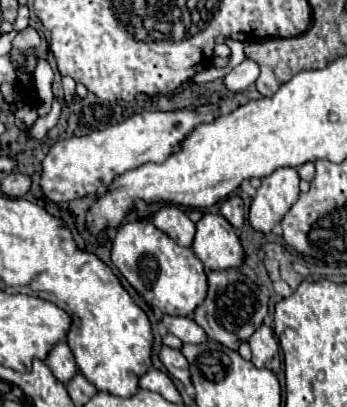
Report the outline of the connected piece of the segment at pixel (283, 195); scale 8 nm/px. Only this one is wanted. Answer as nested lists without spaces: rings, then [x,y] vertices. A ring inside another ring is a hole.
[[[281,167],[275,173],[271,173],[269,177],[263,177],[261,181],[263,183],[257,189],[257,195],[251,201],[249,223],[255,231],[261,231],[261,233],[267,235],[267,233],[271,233],[273,225],[279,223],[285,217],[285,213],[293,207],[293,203],[297,201],[297,197],[299,197],[299,175],[293,167]]]

